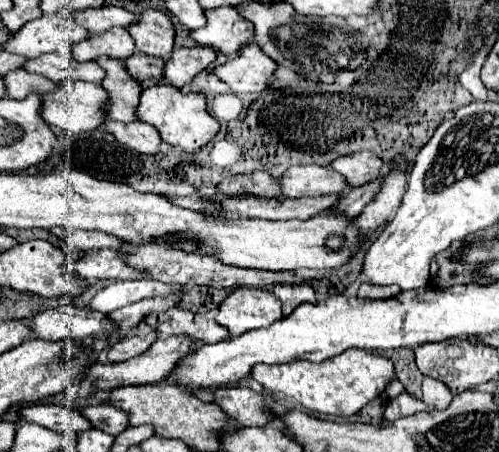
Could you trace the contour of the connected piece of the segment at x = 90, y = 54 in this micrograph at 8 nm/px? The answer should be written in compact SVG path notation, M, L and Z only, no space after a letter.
M112 27L102 35L92 35L86 43L78 43L72 47L72 57L76 61L94 61L100 55L108 55L114 59L126 59L134 53L134 39L122 27Z

